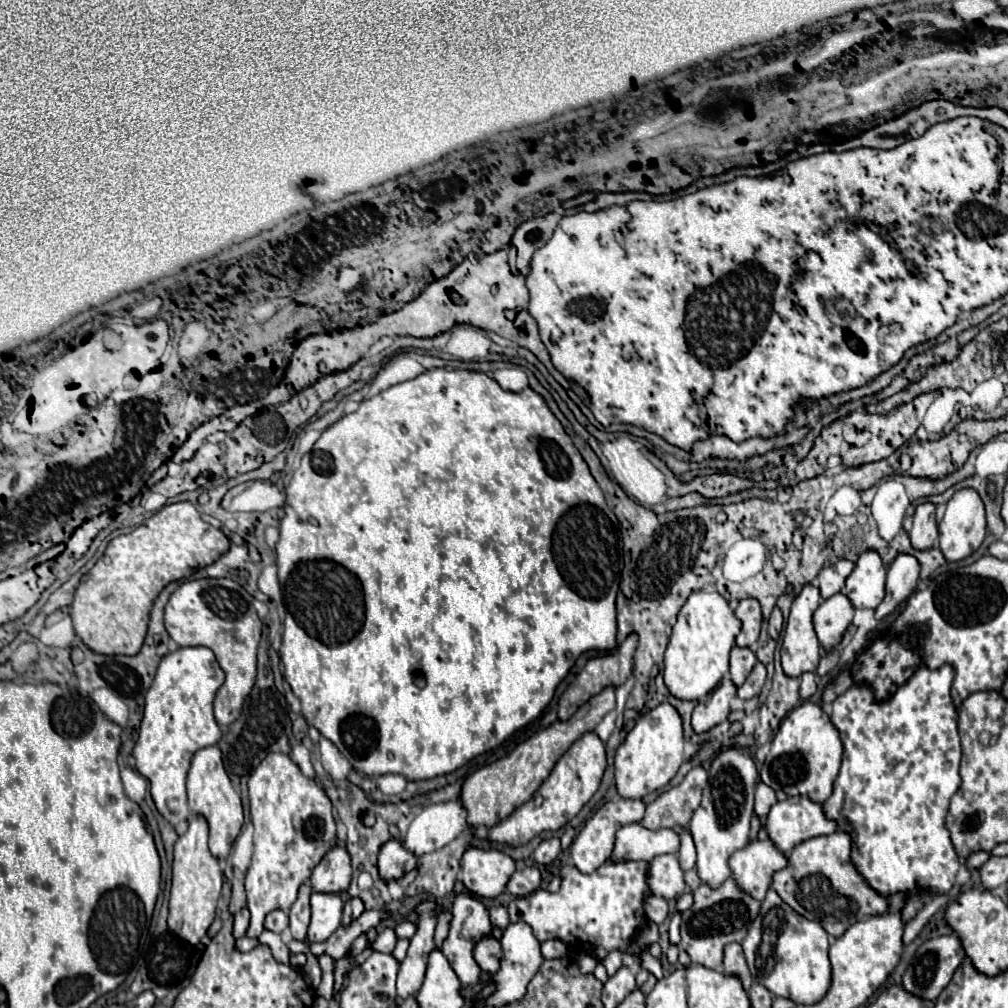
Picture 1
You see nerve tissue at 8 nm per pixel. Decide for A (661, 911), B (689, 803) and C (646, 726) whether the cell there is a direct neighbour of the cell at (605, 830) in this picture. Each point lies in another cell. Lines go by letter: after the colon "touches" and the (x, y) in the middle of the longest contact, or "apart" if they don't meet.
A: apart
B: touches (644, 813)
C: touches (631, 799)

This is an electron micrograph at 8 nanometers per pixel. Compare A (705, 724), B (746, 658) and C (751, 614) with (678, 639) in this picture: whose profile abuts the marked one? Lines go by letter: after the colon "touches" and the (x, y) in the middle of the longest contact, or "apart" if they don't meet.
A: touches (713, 688)
B: touches (728, 659)
C: touches (740, 626)

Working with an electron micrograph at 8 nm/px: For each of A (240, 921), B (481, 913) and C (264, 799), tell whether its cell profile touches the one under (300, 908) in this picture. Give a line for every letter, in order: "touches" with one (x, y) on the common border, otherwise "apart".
A: apart
B: apart
C: touches (296, 895)

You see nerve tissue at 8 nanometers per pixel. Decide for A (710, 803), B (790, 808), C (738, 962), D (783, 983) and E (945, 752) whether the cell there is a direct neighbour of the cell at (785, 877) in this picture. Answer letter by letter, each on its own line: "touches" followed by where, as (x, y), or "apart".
A: apart
B: touches (812, 837)
C: apart
D: touches (799, 913)
E: touches (865, 878)

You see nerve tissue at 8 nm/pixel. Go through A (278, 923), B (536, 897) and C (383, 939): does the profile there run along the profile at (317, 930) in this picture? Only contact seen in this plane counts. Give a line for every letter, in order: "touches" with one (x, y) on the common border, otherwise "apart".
A: apart
B: apart
C: apart

